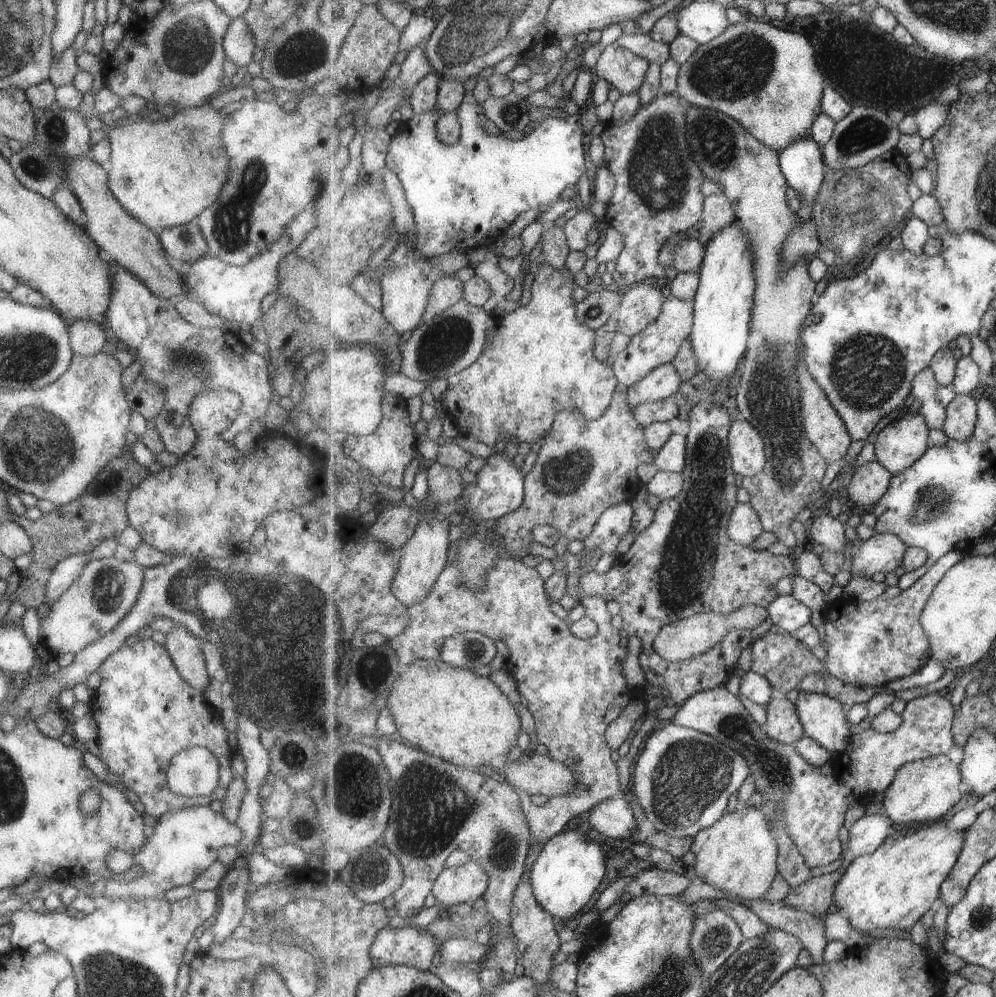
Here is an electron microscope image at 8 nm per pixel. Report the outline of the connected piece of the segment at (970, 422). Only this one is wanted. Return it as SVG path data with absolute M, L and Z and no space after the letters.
M956 395L948 404L947 418L942 428L951 441L968 441L974 437L977 422L977 397Z

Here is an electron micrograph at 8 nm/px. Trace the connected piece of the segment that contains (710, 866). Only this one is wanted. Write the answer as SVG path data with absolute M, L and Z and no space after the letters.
M739 804L735 811L724 813L711 827L698 832L691 851L696 857L695 875L727 895L735 895L732 901L737 903L765 899L779 875L777 836L767 814L761 808L752 808L748 804Z

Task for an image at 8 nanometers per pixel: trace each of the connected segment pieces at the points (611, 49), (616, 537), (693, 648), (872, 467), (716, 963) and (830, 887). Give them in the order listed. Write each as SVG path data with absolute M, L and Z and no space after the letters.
M614 42L604 48L593 70L621 94L639 93L650 64Z
M620 502L608 508L594 526L593 534L586 538L586 551L602 549L604 552L615 553L619 542L623 542L631 530L633 515L632 502Z
M747 605L726 615L716 612L698 612L689 618L681 619L662 628L659 636L654 640L654 647L668 661L686 661L710 651L729 631L733 629L755 630L767 618L770 618L768 610L759 605Z
M879 461L858 468L846 494L857 504L872 509L887 494L893 475Z
M721 909L698 916L690 944L706 981L730 959L745 939L739 923Z
M833 871L812 877L806 883L792 888L785 901L802 911L823 915L835 902L834 894L843 875L843 872Z

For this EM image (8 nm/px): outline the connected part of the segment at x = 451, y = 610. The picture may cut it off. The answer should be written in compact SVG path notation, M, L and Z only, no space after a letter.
M503 554L501 559L498 560L498 563L494 564L494 567L488 572L487 584L484 589L480 591L474 591L466 586L466 582L464 581L464 576L462 575L462 570L456 565L456 560L453 557L448 557L448 563L442 572L442 575L439 577L437 583L435 583L434 589L431 591L431 594L427 597L427 600L420 602L417 605L410 606L408 608L408 615L410 616L410 625L404 630L403 633L400 633L399 636L393 637L389 640L389 644L393 647L393 650L397 653L399 657L400 664L402 669L405 666L409 666L411 663L414 663L419 659L440 659L440 652L443 651L444 642L450 638L451 635L457 633L464 633L467 631L475 631L478 633L483 633L488 637L491 637L494 641L501 640L506 644L508 648L508 658L506 662L503 664L503 668L505 671L510 674L510 677L513 678L517 684L517 688L519 693L524 696L526 700L526 707L533 713L536 722L536 736L538 739L538 743L544 744L547 748L547 755L555 760L563 762L566 764L574 773L577 778L576 787L568 793L557 795L548 799L548 801L543 806L536 806L531 802L531 795L527 794L525 791L521 791L520 798L522 800L522 809L527 815L530 829L532 830L531 842L541 842L542 840L547 840L547 838L551 838L551 836L558 835L561 833L561 830L565 830L565 826L573 820L573 818L577 818L579 814L583 814L583 812L589 812L597 803L601 803L604 800L610 799L615 796L622 796L623 792L621 792L621 784L619 784L619 766L617 766L616 762L611 760L611 750L612 748L608 746L606 739L606 730L609 728L609 725L612 722L615 722L622 714L623 711L633 702L636 697L640 695L639 691L629 686L629 682L627 682L627 678L625 678L625 672L623 672L623 662L627 660L627 656L629 656L629 650L627 647L621 646L621 637L624 635L623 630L619 630L617 628L613 628L613 617L611 617L611 612L607 609L607 601L600 596L584 596L579 600L581 604L583 604L584 615L589 616L595 624L597 624L597 628L599 628L599 634L590 639L582 639L579 638L571 629L570 623L562 620L559 616L555 616L555 612L551 610L550 598L548 597L545 584L546 580L539 574L539 571L536 568L529 568L529 566L525 566L522 560L515 560L511 558L511 556L507 556Z

